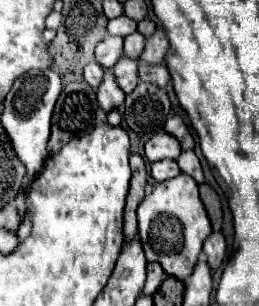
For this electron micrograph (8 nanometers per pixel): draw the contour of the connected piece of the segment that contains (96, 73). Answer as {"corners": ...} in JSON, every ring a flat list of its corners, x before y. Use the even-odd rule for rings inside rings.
{"corners":[[93,60,93,62,89,62,89,64,85,66,85,72,83,72,83,76,85,76,85,82,87,82,89,86,93,86,93,88,97,88,97,86,101,84,101,80,103,80,103,74,105,74,103,66,99,66,95,60]]}

